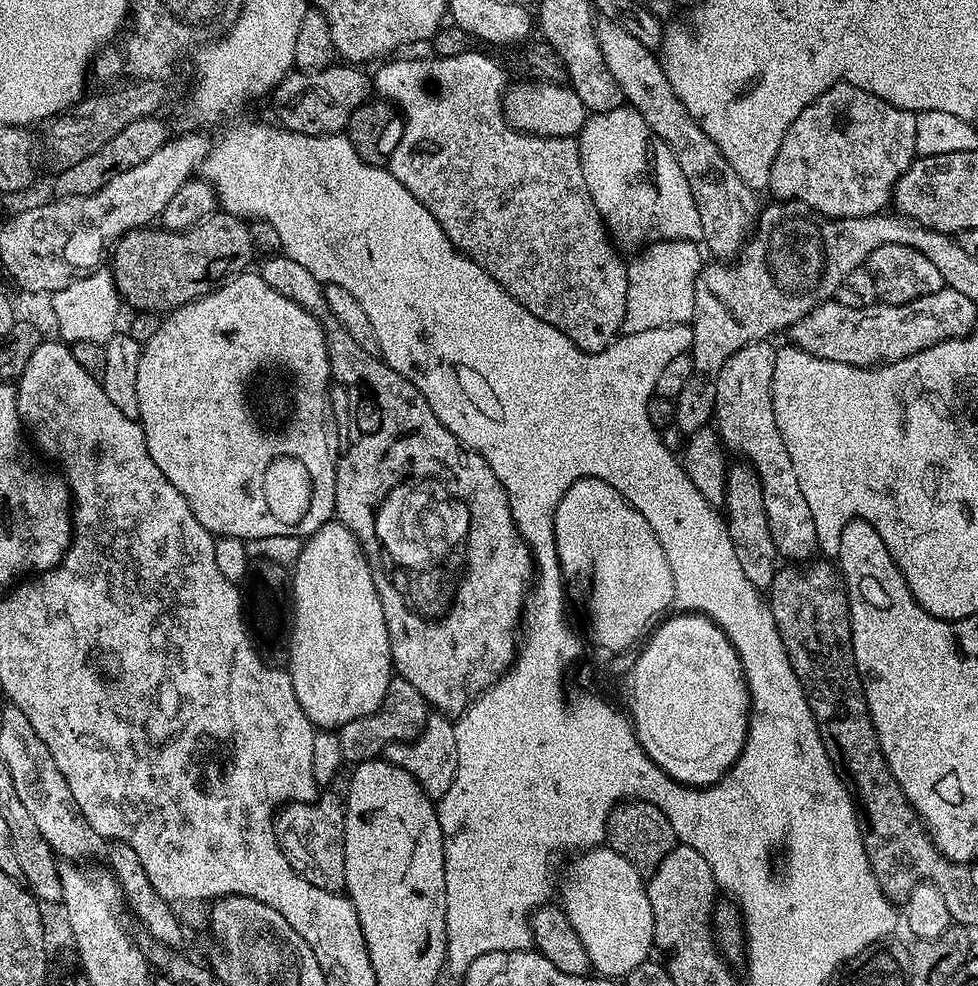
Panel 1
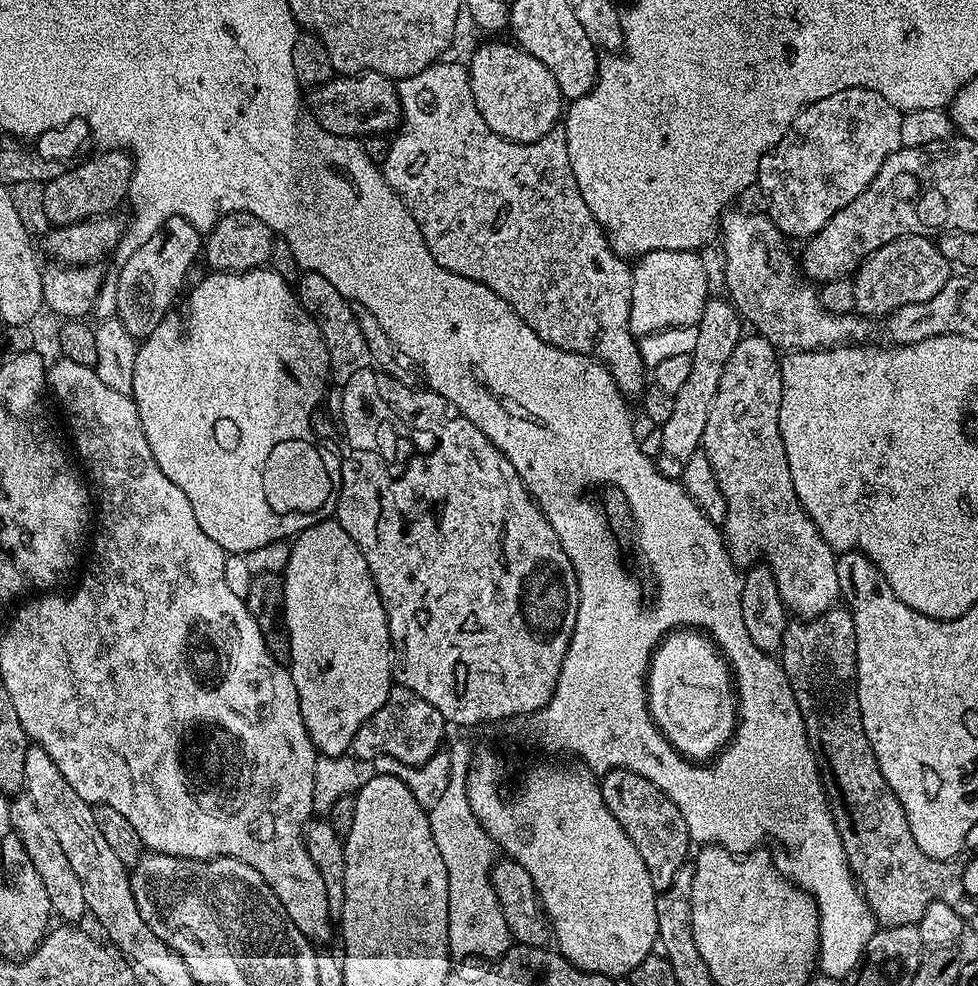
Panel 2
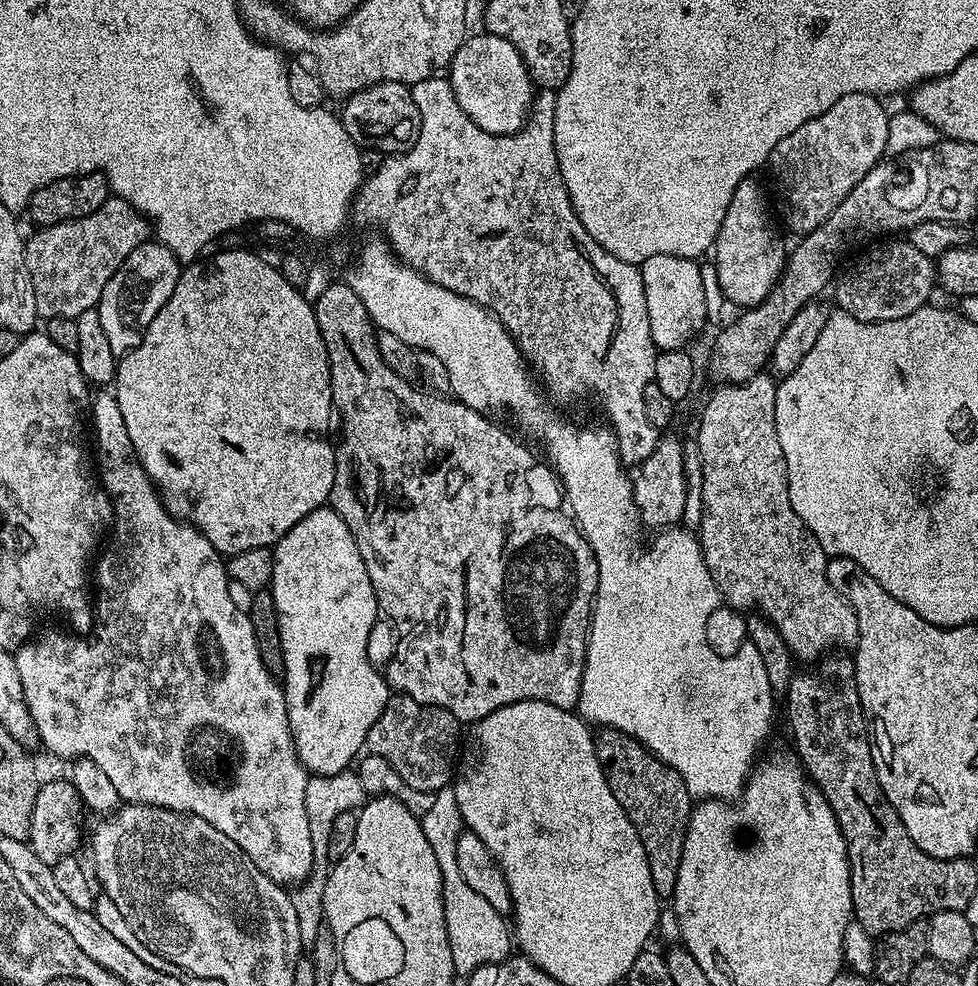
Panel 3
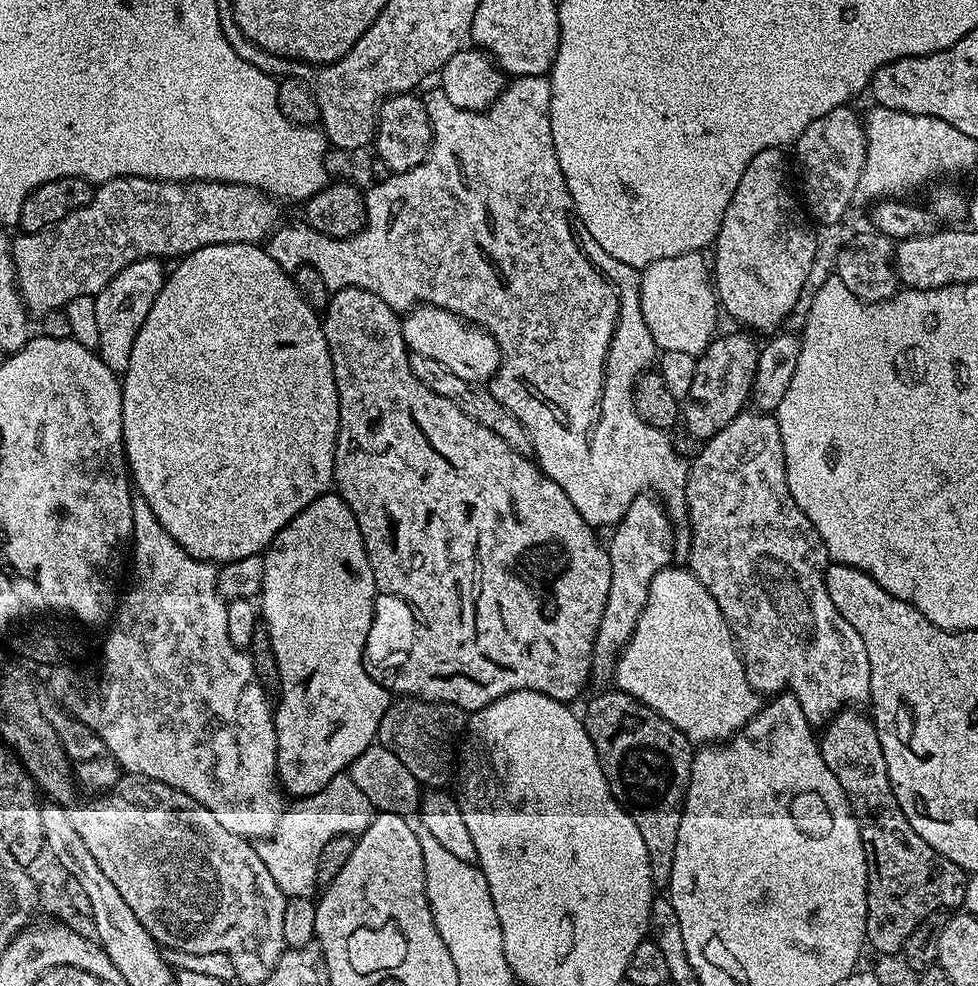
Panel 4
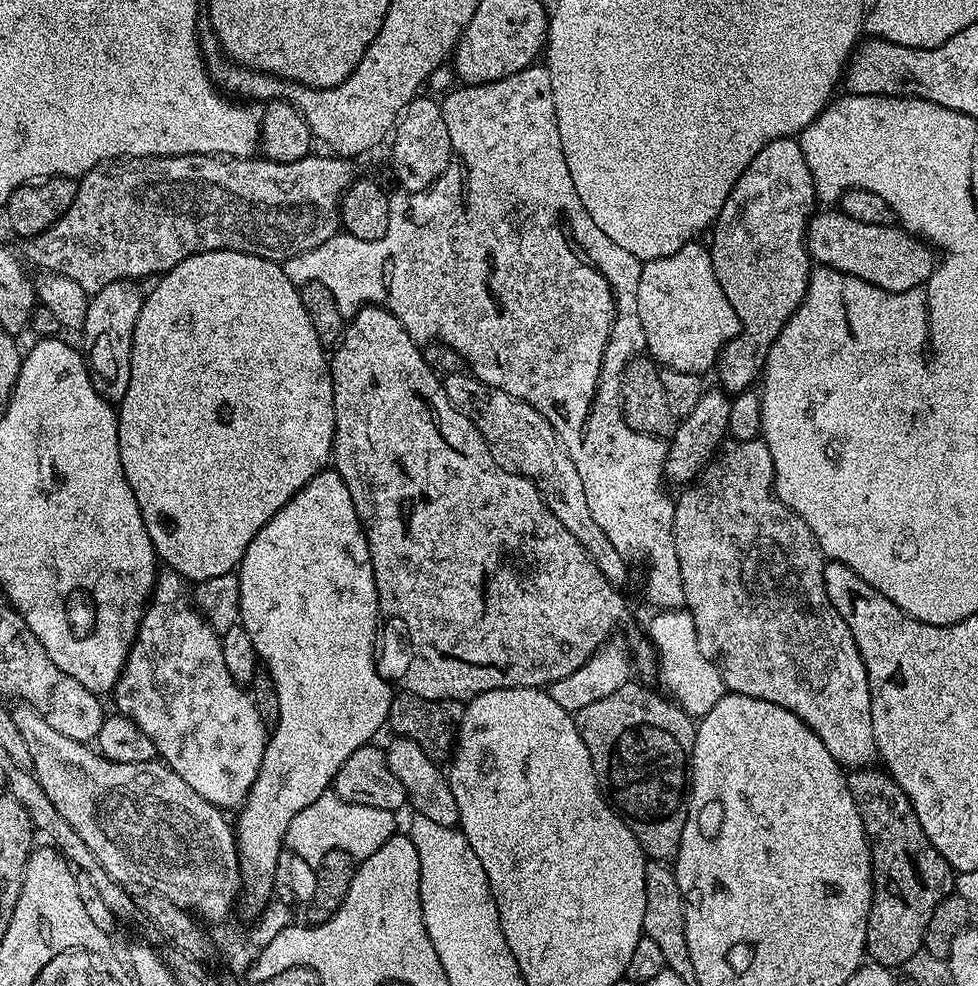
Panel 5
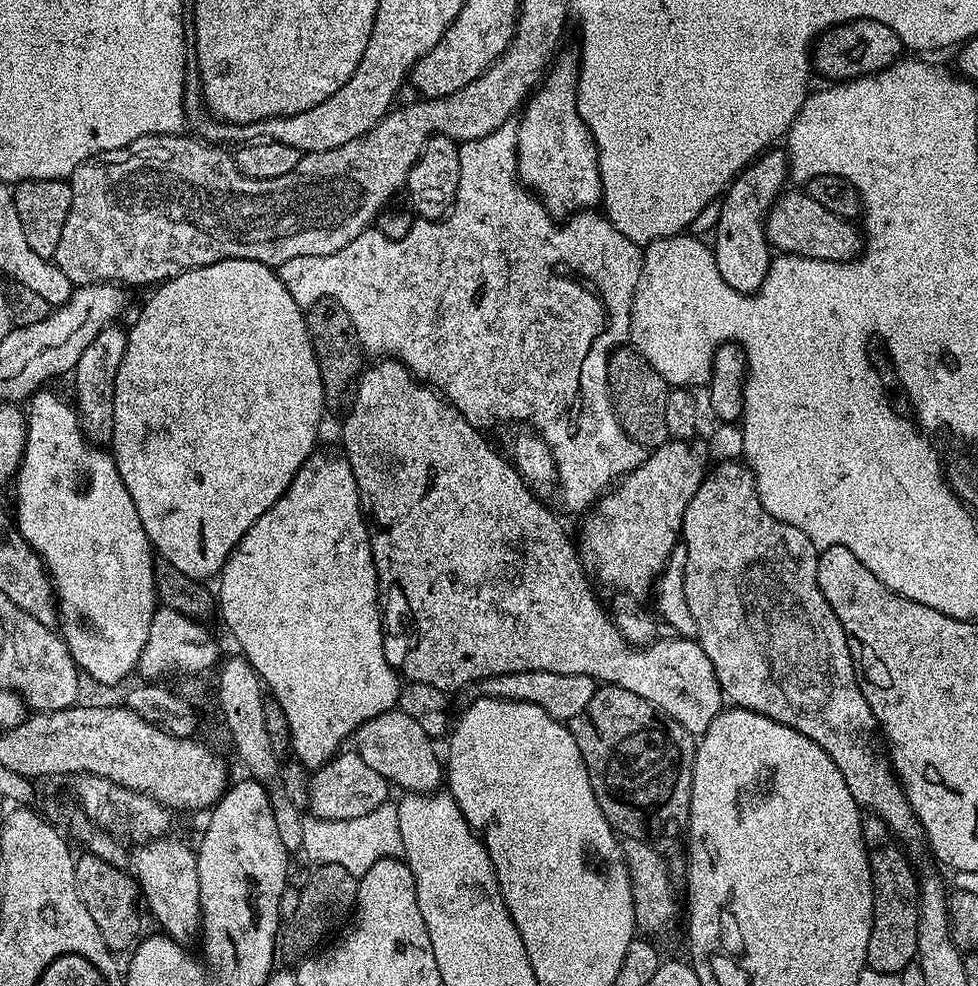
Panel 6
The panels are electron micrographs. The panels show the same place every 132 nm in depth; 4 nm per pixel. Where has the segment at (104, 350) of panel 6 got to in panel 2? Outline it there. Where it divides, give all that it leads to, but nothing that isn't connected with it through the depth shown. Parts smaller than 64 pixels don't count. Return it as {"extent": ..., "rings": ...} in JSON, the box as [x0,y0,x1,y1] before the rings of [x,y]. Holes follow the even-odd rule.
{"extent":[114,216,202,338],"rings":[[[175,216],[160,225],[154,238],[131,249],[128,254],[124,265],[115,273],[117,306],[114,316],[120,320],[127,333],[143,338],[149,336],[158,322],[162,322],[162,318],[173,311],[178,297],[185,291],[184,279],[187,278],[192,263],[199,261],[202,256],[202,234],[197,228],[190,226],[186,218]]]}

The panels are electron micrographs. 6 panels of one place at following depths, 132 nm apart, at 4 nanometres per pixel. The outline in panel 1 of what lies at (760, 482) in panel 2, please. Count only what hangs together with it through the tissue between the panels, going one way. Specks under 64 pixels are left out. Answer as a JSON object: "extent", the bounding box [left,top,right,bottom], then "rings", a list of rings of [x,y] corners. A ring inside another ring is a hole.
{"extent":[714,339,818,562],"rings":[[[767,339],[756,340],[726,358],[716,376],[714,428],[724,448],[732,454],[737,452],[740,455],[737,457],[751,464],[758,474],[766,502],[766,518],[770,522],[770,534],[777,553],[788,562],[808,562],[818,552],[814,517],[802,495],[802,486],[798,486],[790,454],[786,454],[786,442],[782,442],[782,434],[774,418],[772,379],[777,349],[771,348],[768,343]]]}

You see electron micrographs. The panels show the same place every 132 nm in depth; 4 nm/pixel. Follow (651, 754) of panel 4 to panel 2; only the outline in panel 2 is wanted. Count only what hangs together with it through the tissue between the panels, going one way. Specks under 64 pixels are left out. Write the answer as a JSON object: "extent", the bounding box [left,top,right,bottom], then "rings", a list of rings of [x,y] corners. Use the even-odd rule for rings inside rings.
{"extent":[599,768,690,893],"rings":[[[613,768],[611,772],[603,773],[599,781],[602,798],[610,812],[626,830],[630,842],[638,846],[638,854],[642,854],[642,862],[646,862],[646,870],[650,870],[650,882],[656,893],[665,892],[674,882],[674,874],[689,859],[688,847],[690,841],[686,830],[686,818],[678,811],[678,806],[654,782],[642,778],[624,768]]]}

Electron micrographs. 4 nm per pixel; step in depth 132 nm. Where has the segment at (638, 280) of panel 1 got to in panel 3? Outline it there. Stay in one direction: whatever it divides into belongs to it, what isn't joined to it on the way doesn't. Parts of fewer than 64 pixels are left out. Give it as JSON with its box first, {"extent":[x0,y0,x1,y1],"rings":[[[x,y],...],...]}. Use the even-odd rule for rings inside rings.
{"extent":[638,254,708,349],"rings":[[[654,254],[654,258],[646,258],[639,265],[638,275],[646,290],[646,314],[650,318],[650,334],[654,338],[657,349],[683,349],[687,340],[692,340],[704,328],[708,320],[708,292],[704,289],[704,276],[695,259],[670,254]]]}

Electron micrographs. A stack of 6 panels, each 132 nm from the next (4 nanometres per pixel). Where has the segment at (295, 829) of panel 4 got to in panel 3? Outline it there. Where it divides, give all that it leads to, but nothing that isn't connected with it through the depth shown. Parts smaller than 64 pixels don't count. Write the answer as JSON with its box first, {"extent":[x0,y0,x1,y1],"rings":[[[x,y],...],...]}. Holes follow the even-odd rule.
{"extent":[291,770,366,950],"rings":[[[352,770],[329,776],[312,776],[304,793],[306,794],[306,818],[310,822],[310,838],[314,842],[314,858],[317,863],[312,865],[312,872],[291,893],[291,897],[295,913],[298,914],[301,942],[305,949],[311,950],[317,937],[318,926],[325,921],[324,887],[328,881],[329,869],[323,868],[323,863],[320,862],[327,861],[327,839],[330,838],[330,828],[334,818],[338,818],[343,812],[351,813],[353,810],[363,808],[366,803],[366,793],[362,782]]]}

